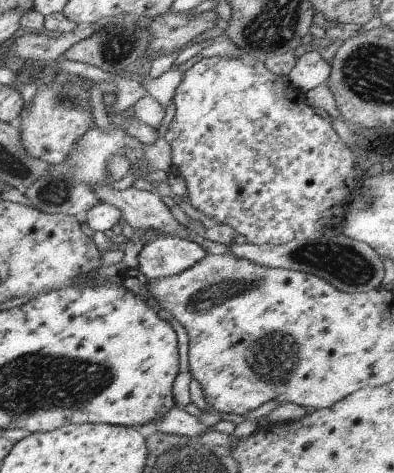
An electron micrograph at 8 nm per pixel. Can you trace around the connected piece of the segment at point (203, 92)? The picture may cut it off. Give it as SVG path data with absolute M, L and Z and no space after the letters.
M243 55L243 58L232 58L227 56L215 56L202 58L195 65L189 68L183 75L181 83L177 86L175 101L175 116L168 126L168 133L165 139L170 145L172 155L172 167L175 175L179 175L187 182L187 192L195 209L213 217L221 224L233 227L238 235L247 237L248 243L254 244L284 244L291 240L319 238L322 235L323 227L335 227L343 218L343 215L350 211L347 204L341 203L342 195L357 191L364 180L365 169L355 163L354 156L350 149L339 143L339 136L331 126L329 118L321 118L315 114L311 106L303 102L304 94L290 83L285 83L281 76L271 75L271 71L264 62L253 57Z

